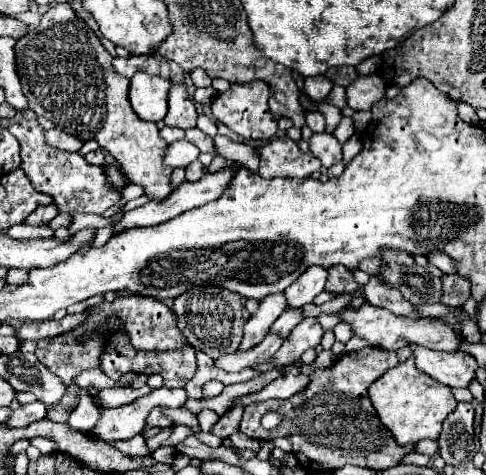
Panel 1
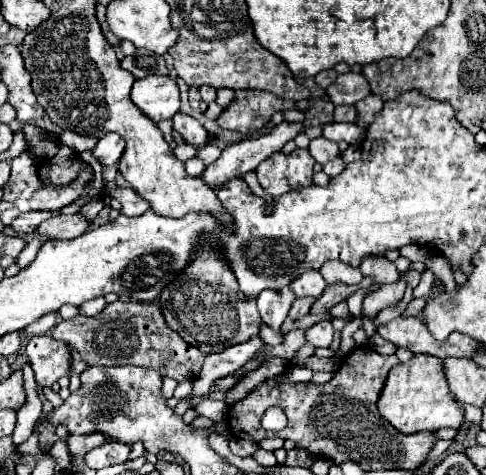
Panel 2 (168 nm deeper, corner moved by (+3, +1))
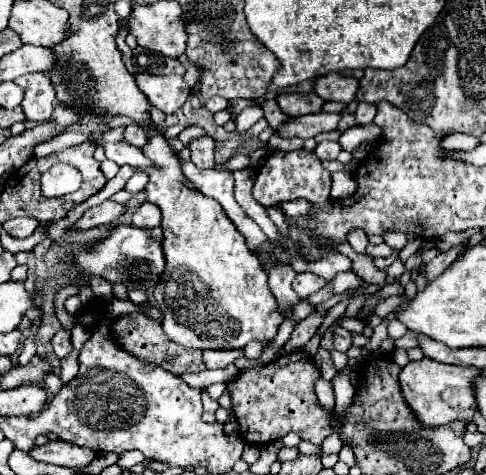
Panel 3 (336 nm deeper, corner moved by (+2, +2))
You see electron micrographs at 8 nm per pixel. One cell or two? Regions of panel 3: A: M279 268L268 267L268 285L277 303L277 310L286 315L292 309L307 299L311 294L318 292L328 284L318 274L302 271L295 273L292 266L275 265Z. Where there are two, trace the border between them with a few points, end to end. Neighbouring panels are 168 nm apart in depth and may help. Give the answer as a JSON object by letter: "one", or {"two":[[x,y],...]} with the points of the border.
{"A":{"two":[[296,273],[291,284],[292,289],[301,299]]}}

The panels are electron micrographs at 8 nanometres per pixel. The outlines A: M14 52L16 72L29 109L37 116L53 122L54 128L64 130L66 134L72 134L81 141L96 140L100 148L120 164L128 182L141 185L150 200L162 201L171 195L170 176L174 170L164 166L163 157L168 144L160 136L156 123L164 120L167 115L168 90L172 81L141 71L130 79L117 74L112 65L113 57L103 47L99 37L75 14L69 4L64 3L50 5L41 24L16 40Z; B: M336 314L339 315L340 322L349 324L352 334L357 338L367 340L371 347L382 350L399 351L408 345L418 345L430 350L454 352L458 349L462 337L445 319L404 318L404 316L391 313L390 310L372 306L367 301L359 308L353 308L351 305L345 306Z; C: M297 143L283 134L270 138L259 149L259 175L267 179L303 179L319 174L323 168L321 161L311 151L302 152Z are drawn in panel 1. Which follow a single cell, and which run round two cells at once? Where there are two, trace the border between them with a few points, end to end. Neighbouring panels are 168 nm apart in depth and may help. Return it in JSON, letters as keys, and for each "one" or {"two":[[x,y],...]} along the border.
{"A":{"two":[[130,79],[127,96],[132,110],[139,117],[155,123]]},"B":"one","C":"one"}

